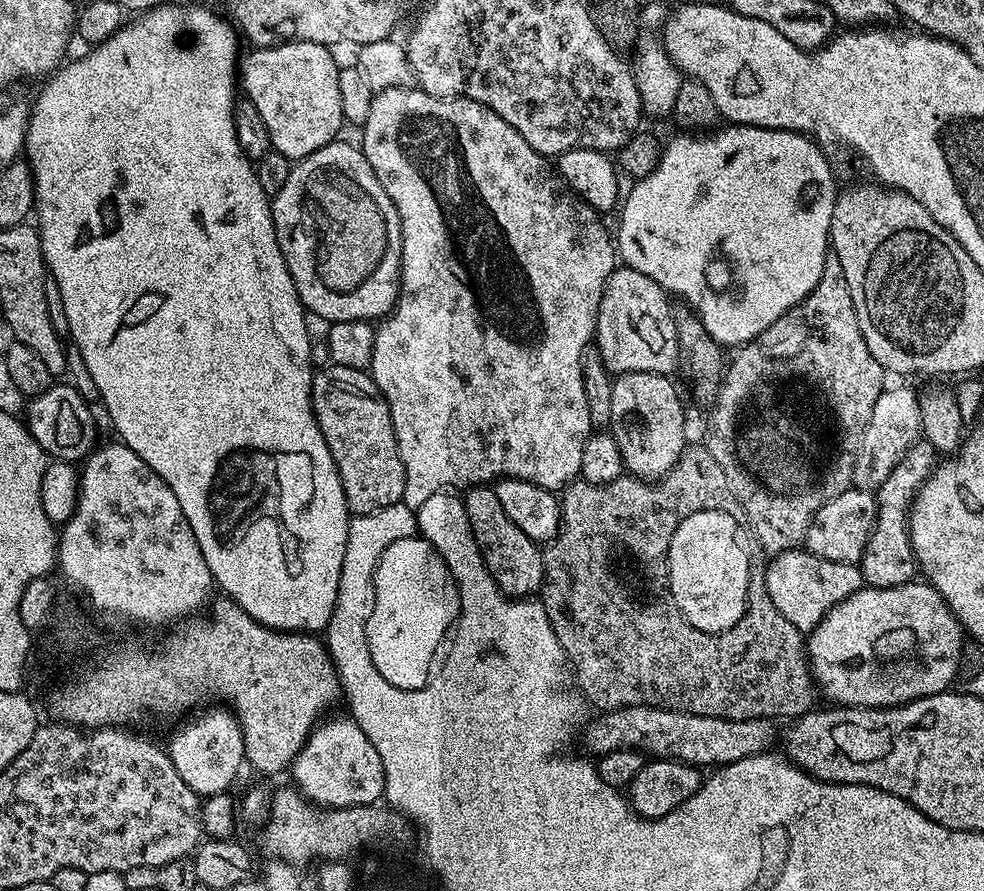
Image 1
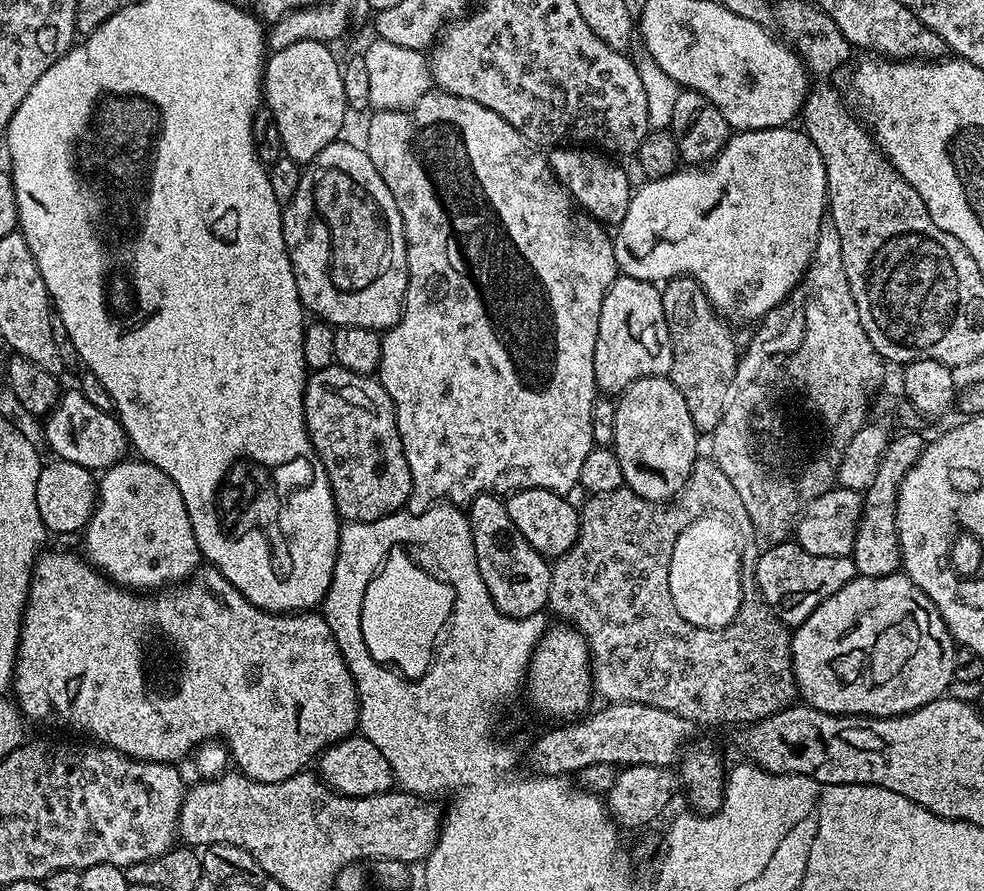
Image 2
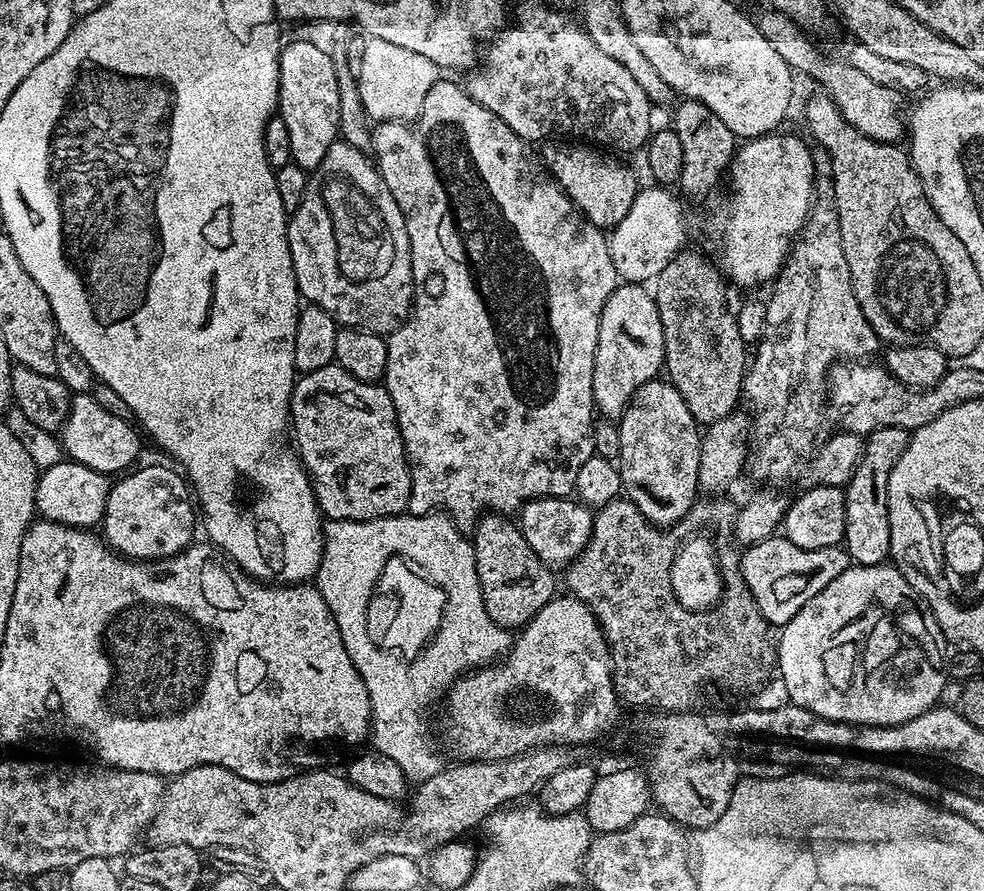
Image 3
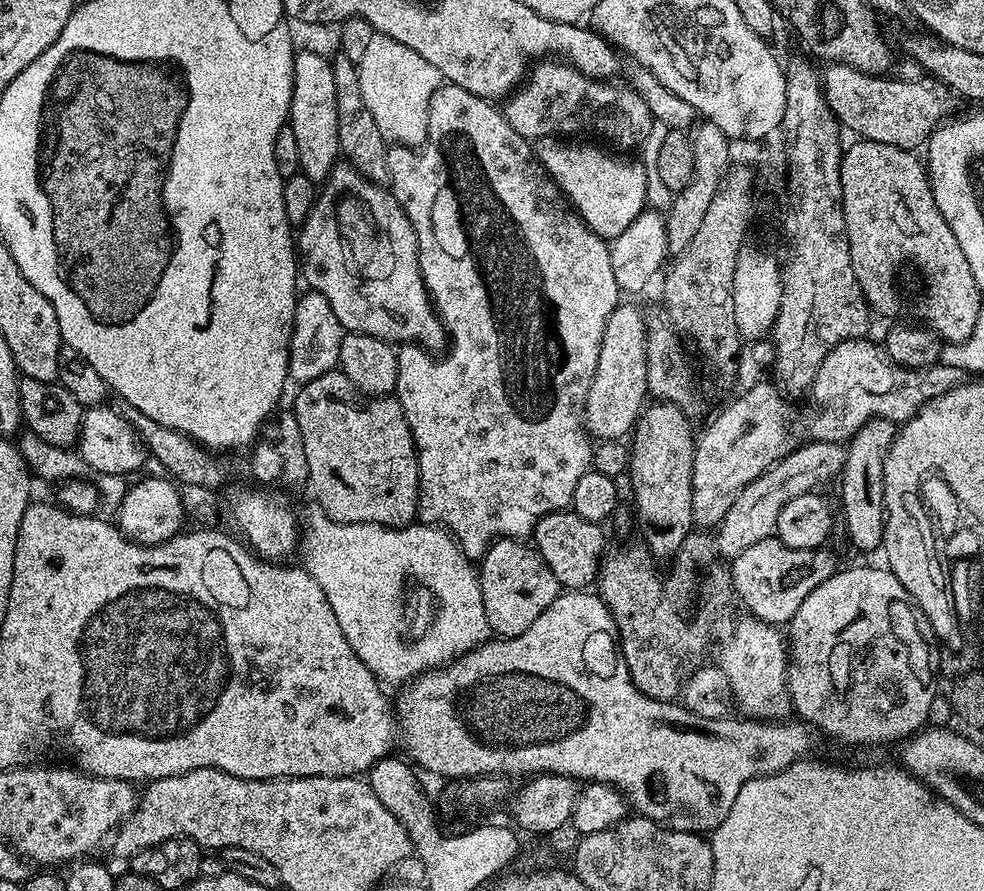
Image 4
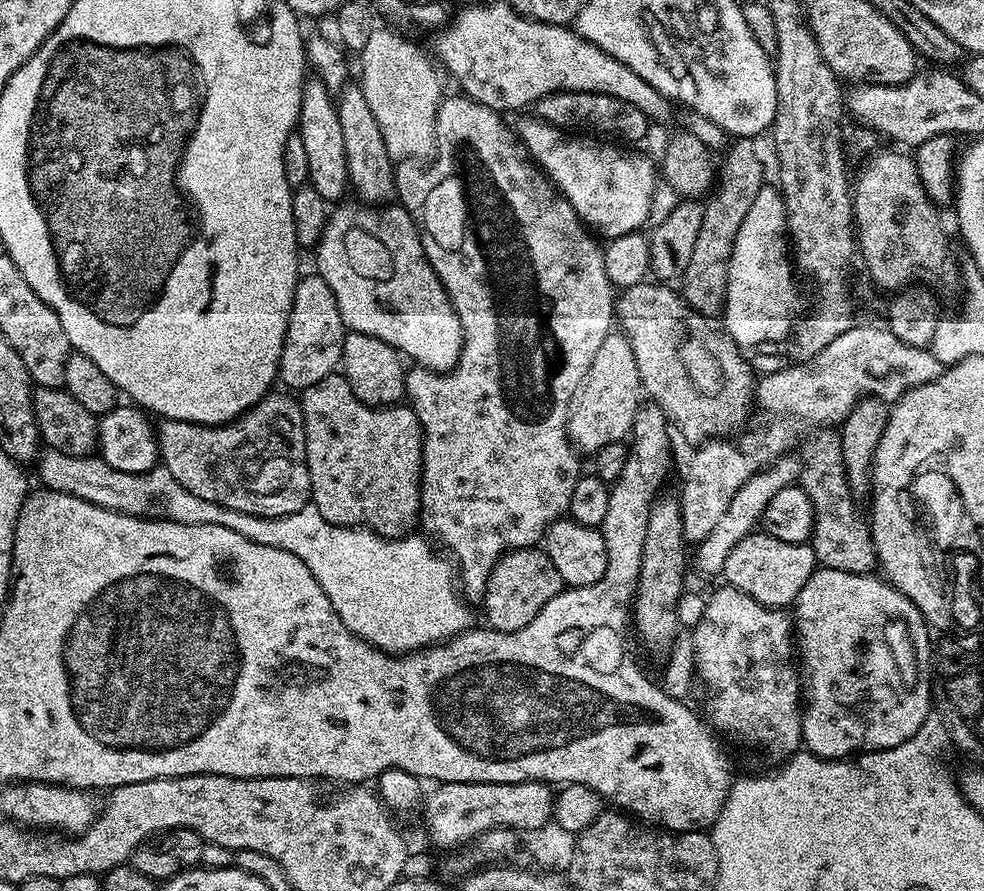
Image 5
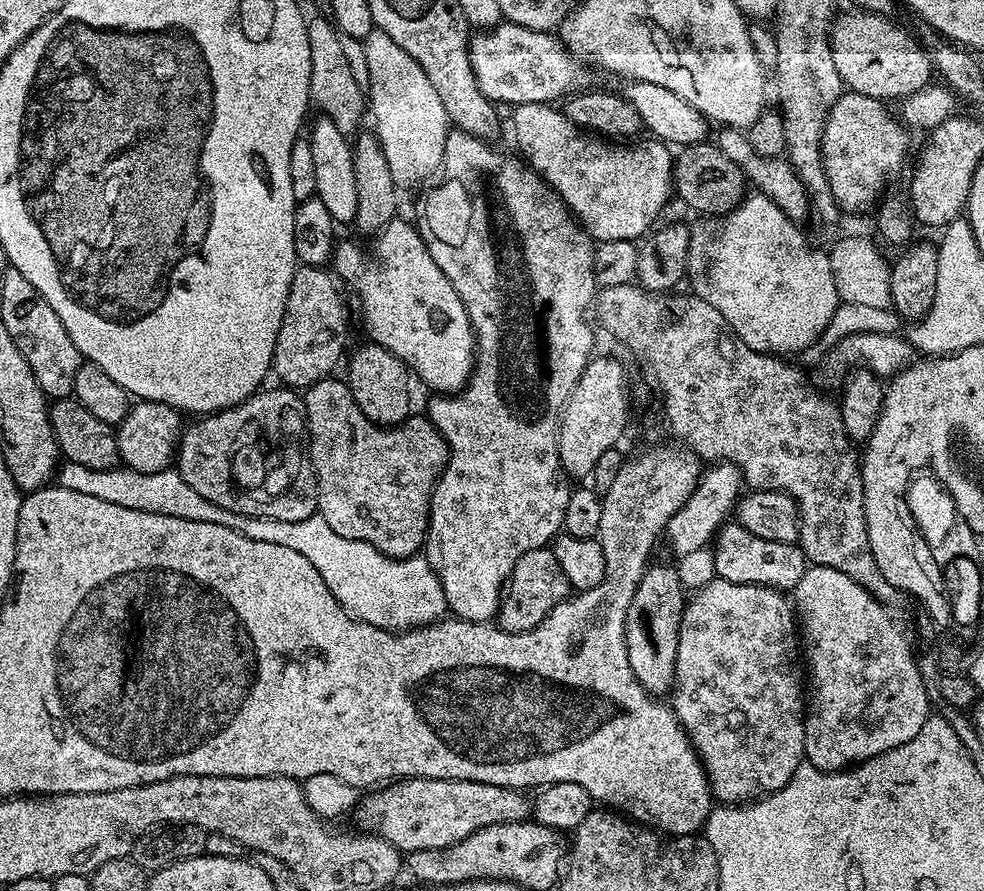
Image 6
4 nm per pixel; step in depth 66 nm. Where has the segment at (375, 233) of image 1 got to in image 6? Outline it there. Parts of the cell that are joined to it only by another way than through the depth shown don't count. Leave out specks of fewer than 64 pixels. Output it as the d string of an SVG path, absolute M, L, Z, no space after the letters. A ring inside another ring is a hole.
M402 218L392 219L378 235L375 237L376 245L373 246L372 252L367 252L360 244L348 240L337 243L334 249L334 265L336 264L335 275L341 281L345 280L354 291L360 295L360 312L364 315L364 324L368 327L367 339L374 344L380 344L386 350L390 350L400 360L408 365L409 369L425 384L428 388L433 388L436 394L455 394L467 384L469 378L472 377L472 370L476 366L476 335L472 332L472 323L468 317L466 306L462 306L462 298L458 298L458 294L454 290L454 286L450 286L450 282L446 278L446 274L442 274L442 270L438 270L438 262L434 262L434 258L430 258L430 250L424 242L420 229L415 223L407 224Z

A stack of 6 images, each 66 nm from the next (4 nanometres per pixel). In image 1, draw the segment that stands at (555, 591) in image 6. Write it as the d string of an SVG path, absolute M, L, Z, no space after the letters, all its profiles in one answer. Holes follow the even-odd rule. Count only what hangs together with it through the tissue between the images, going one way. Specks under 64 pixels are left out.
M473 486L463 493L462 499L474 542L480 547L484 564L504 595L528 598L539 593L544 583L544 553L537 541L526 538L526 534L522 534L522 530L510 522L506 510L502 510L502 502L498 502L495 487Z

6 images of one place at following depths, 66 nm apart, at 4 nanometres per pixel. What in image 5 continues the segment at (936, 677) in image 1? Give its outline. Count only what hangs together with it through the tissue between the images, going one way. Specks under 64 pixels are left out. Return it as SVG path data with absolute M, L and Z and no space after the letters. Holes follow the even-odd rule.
M821 567L813 572L812 577L806 582L806 586L802 586L794 605L794 611L796 611L794 632L798 637L798 656L802 661L803 668L802 692L806 697L806 703L803 705L800 717L802 744L807 751L812 752L815 756L821 756L824 760L843 760L866 752L881 752L914 738L914 734L925 727L924 719L927 718L928 707L932 704L930 689L912 688L927 678L928 668L930 672L930 665L934 660L934 644L931 639L928 641L929 625L924 623L923 614L914 606L914 602L910 602L910 598L902 595L893 584L888 583L887 579L877 576L876 574L866 576L850 574L842 570Z

